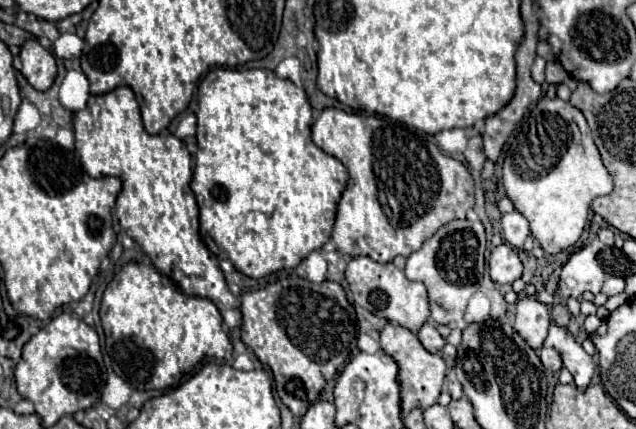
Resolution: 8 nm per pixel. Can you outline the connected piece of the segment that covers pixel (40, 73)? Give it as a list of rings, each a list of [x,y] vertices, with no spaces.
[[[29,38],[21,46],[19,58],[23,64],[21,74],[27,78],[27,82],[35,90],[49,90],[57,74],[57,64],[53,54],[45,50],[35,38]]]

